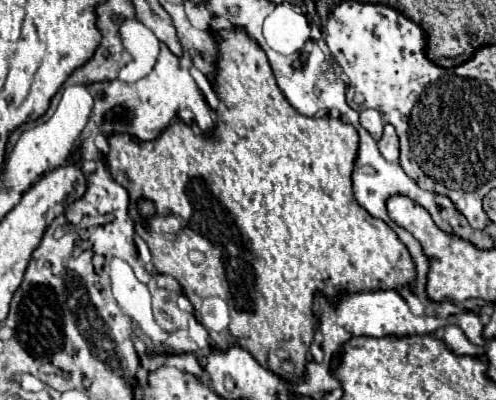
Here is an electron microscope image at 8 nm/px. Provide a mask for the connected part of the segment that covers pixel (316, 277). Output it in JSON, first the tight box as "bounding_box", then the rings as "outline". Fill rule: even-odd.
{"bounding_box":[107,30,417,380],"outline":[[[221,30],[223,40],[219,42],[219,72],[215,78],[215,92],[219,96],[219,100],[223,102],[223,106],[217,108],[217,128],[215,128],[215,140],[209,140],[207,136],[195,134],[193,128],[185,126],[181,120],[175,120],[159,138],[151,140],[151,142],[139,142],[133,140],[127,134],[117,134],[109,138],[109,158],[107,158],[107,170],[111,172],[111,176],[115,178],[115,182],[119,182],[131,198],[131,206],[129,206],[129,216],[135,222],[135,230],[137,234],[149,244],[151,254],[153,254],[153,264],[157,274],[167,274],[173,276],[185,296],[189,298],[189,302],[193,306],[199,306],[201,300],[205,300],[207,296],[219,296],[229,304],[231,310],[231,322],[227,332],[221,334],[211,334],[215,346],[219,350],[229,350],[233,346],[239,346],[243,350],[247,350],[263,368],[271,370],[271,372],[281,372],[279,364],[283,358],[289,358],[295,368],[297,368],[297,376],[299,380],[305,380],[305,368],[309,362],[309,346],[313,342],[313,334],[317,330],[317,314],[313,312],[313,298],[317,294],[327,296],[327,300],[331,300],[331,304],[337,304],[339,298],[343,294],[351,294],[351,292],[377,292],[377,290],[395,290],[401,292],[401,288],[411,286],[417,278],[415,272],[415,264],[407,252],[407,248],[403,246],[403,242],[397,238],[397,234],[383,222],[377,220],[373,216],[369,216],[355,200],[353,196],[353,184],[351,184],[351,174],[355,168],[355,160],[357,160],[357,152],[359,152],[359,134],[355,132],[355,128],[351,124],[341,122],[339,118],[307,118],[303,114],[299,114],[283,96],[283,92],[277,86],[277,80],[273,76],[273,70],[267,62],[265,52],[255,44],[255,40],[251,40],[243,30],[237,32],[227,32]],[[139,200],[151,200],[155,204],[155,216],[141,216],[141,212],[137,210]],[[191,250],[199,250],[205,254],[205,260],[201,264],[193,264],[189,260],[189,252]]]}

